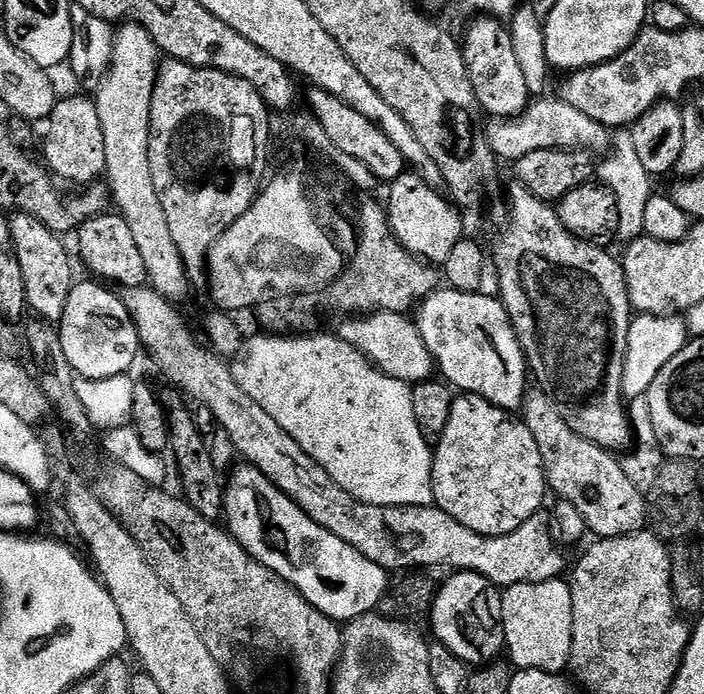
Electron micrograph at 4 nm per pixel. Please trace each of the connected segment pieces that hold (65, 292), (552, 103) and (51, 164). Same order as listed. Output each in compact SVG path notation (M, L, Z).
M25 212L15 213L9 219L12 252L21 267L22 282L25 288L27 307L37 312L41 321L60 322L64 319L66 302L74 283L72 264L68 261L68 252L57 233L51 232L38 218L30 218Z
M533 99L519 116L500 118L489 126L488 132L486 131L487 142L492 147L492 153L501 161L518 161L526 154L534 154L534 150L562 148L600 154L609 147L610 132L604 125L586 118L582 110L574 110L574 106L570 106L564 100L546 99Z
M84 94L66 97L58 102L46 121L48 133L44 136L43 163L57 181L88 186L105 175L105 149L102 138L102 124L98 122L95 103Z

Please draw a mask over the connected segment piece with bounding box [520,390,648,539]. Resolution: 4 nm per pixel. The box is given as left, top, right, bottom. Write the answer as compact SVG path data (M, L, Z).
M540 390L527 391L520 408L524 425L537 443L542 458L545 485L563 503L574 506L582 515L585 527L596 530L599 539L631 536L647 525L647 499L624 474L621 461L611 451L574 434L558 414L552 399Z

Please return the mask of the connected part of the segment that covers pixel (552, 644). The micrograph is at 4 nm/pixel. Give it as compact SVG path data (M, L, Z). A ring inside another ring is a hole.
M557 578L555 580L547 580L546 582L538 582L537 584L518 584L511 589L510 596L516 605L509 610L508 613L503 613L502 616L502 635L504 638L504 648L506 649L506 656L513 660L517 665L517 669L523 670L526 668L533 668L534 670L542 670L543 672L555 672L557 674L563 673L569 667L572 659L572 589L567 583L563 584L563 579Z

